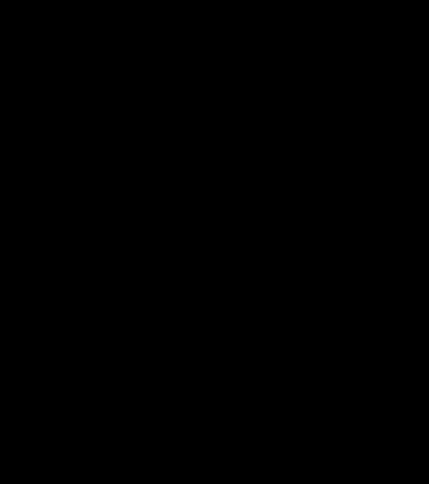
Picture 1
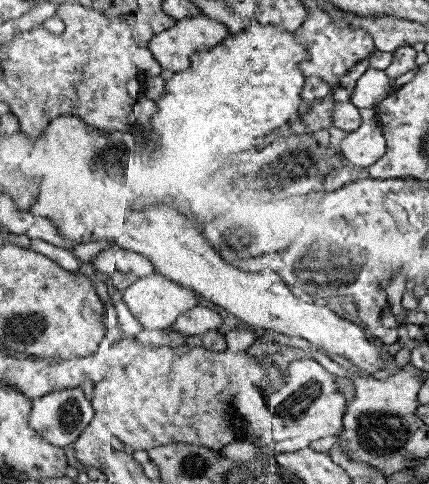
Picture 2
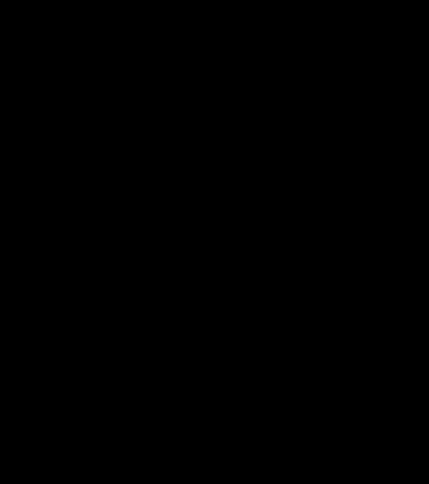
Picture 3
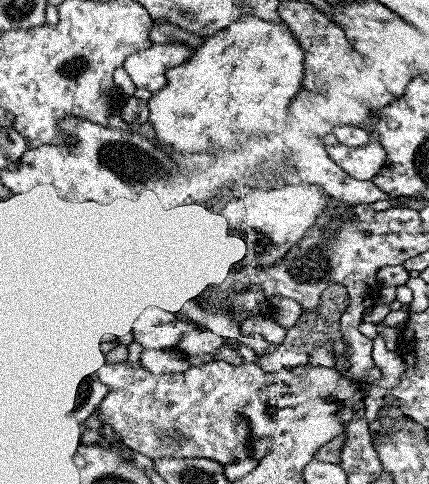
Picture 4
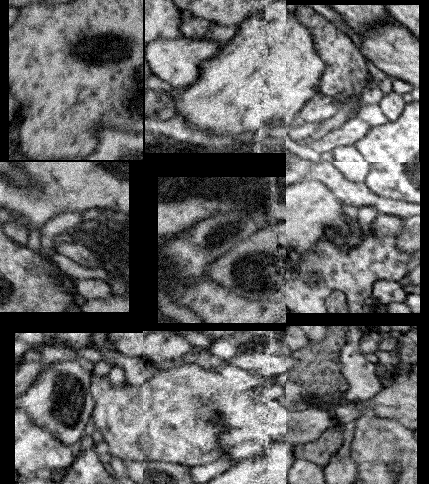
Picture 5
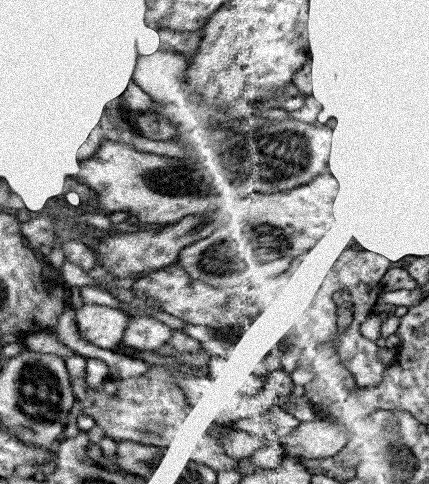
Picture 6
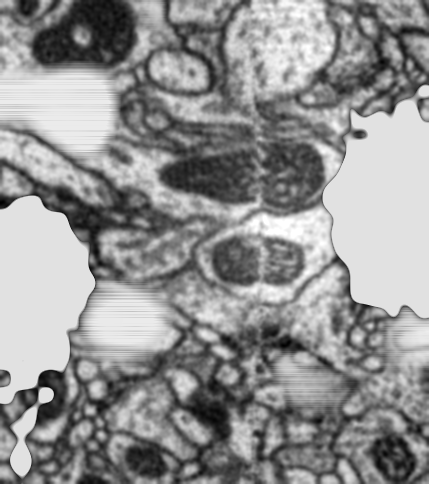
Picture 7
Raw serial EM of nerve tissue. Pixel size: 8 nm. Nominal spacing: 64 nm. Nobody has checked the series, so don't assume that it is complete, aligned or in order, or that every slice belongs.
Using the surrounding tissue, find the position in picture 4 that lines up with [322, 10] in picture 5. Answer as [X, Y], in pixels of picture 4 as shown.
[307, 0]

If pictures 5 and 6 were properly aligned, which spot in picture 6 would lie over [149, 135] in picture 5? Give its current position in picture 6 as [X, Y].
[155, 154]

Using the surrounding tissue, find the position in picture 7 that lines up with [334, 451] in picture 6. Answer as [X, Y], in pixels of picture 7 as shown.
[314, 442]

